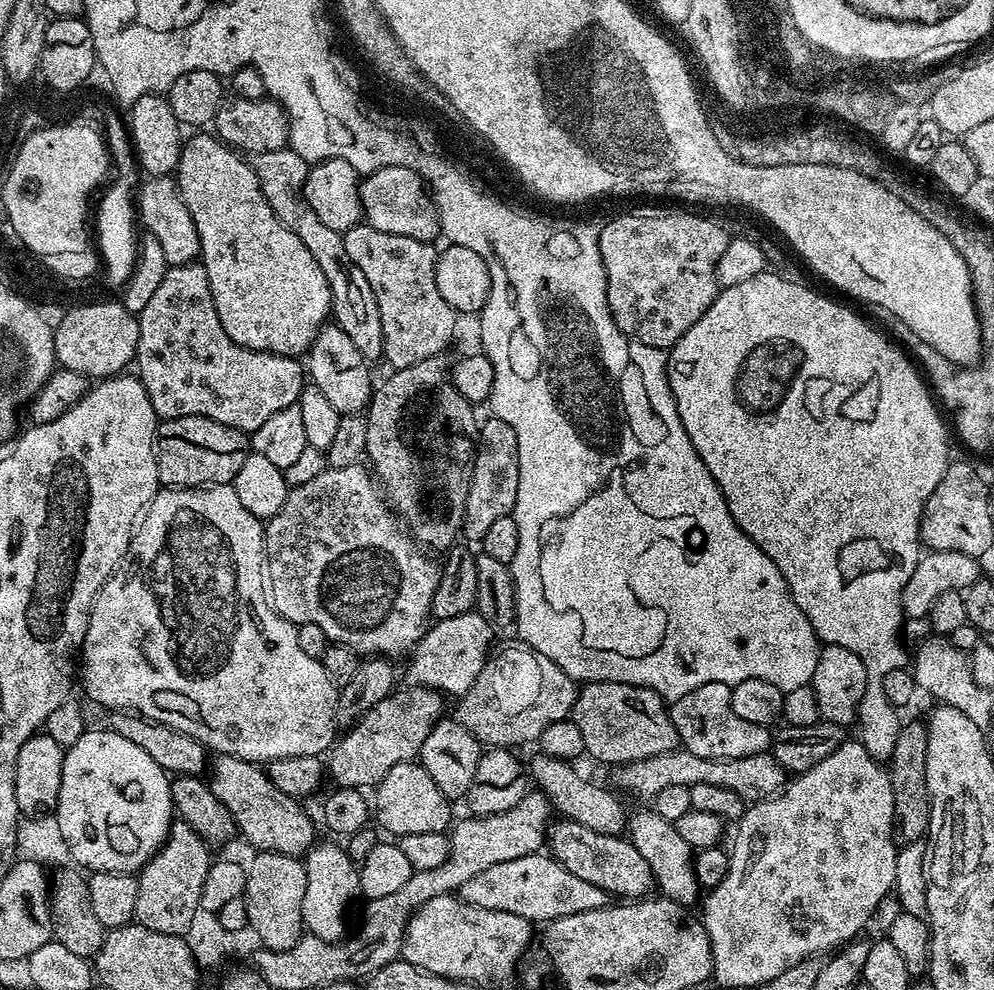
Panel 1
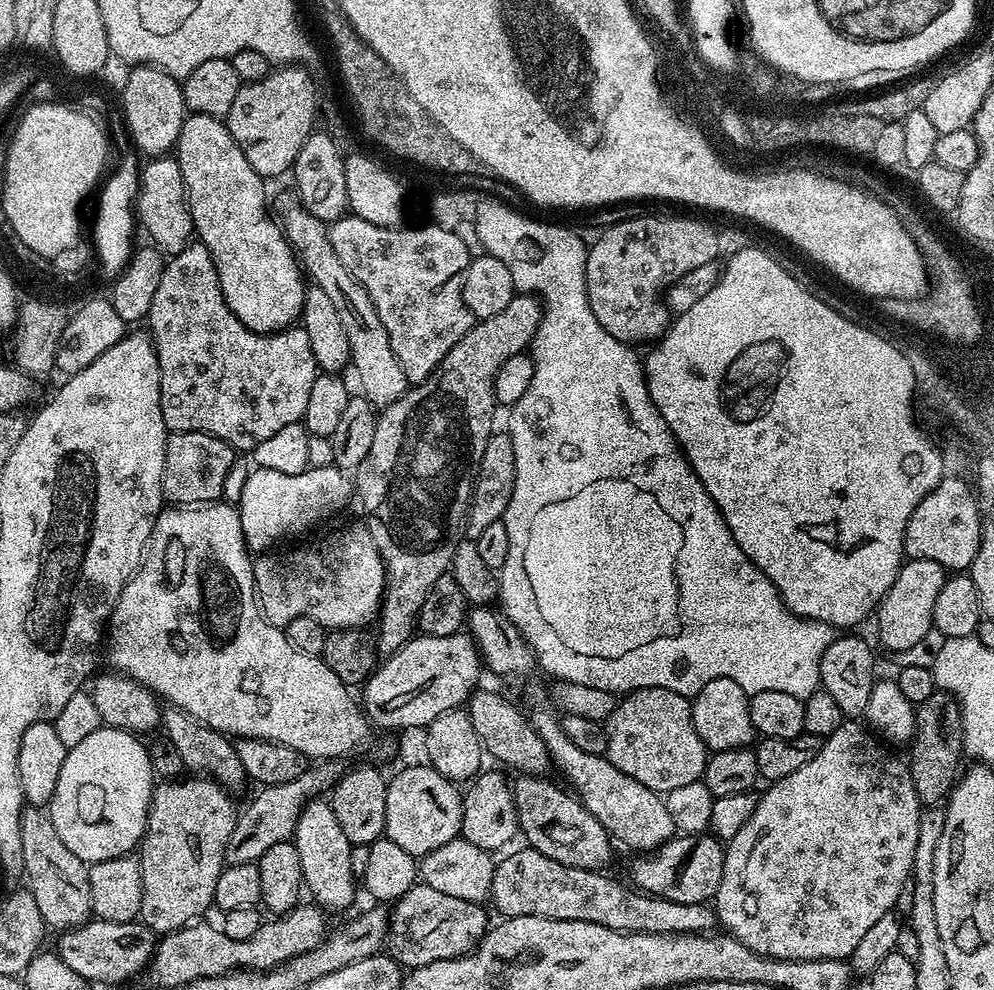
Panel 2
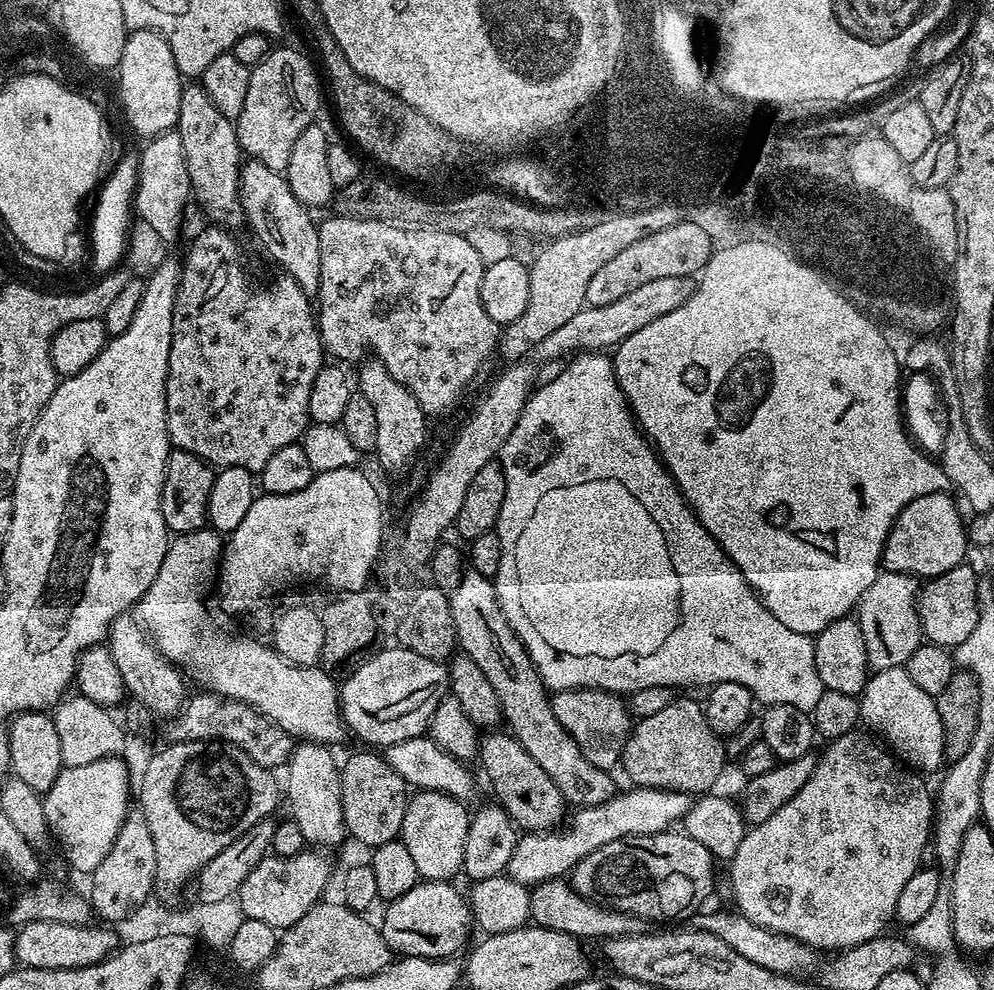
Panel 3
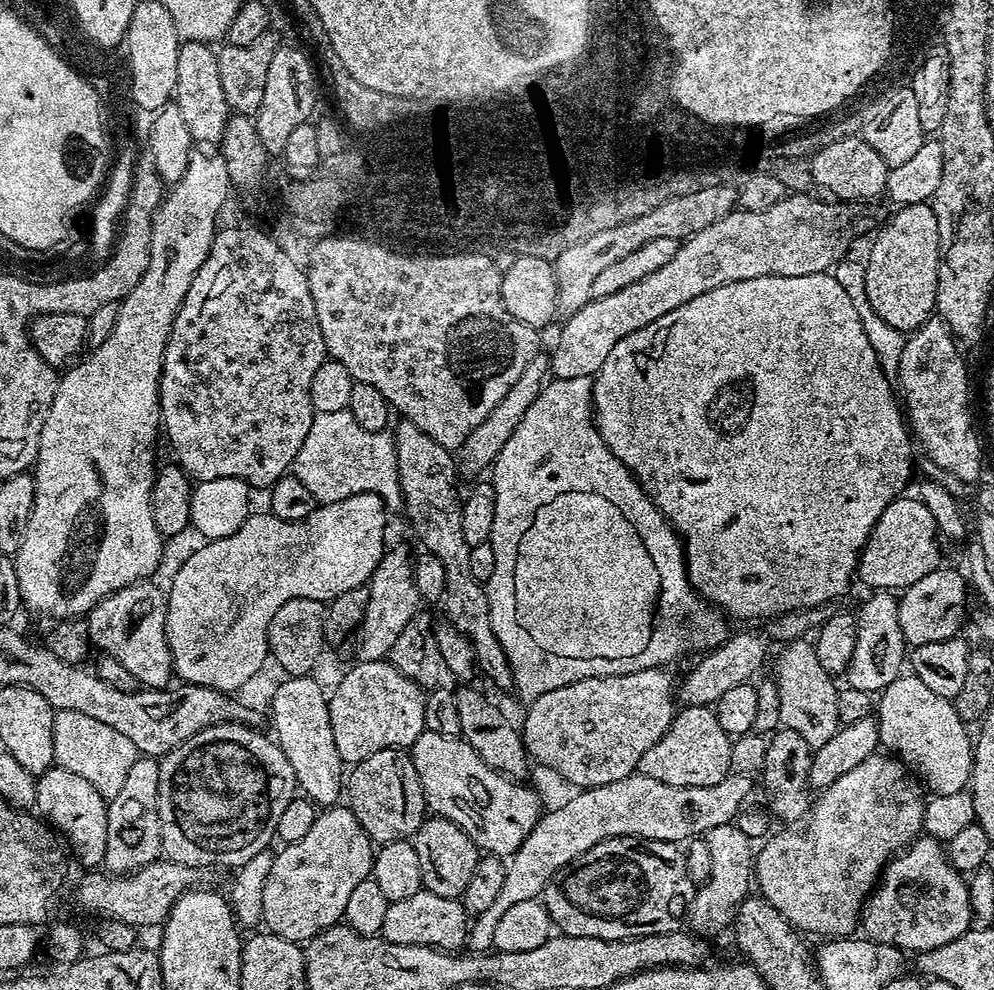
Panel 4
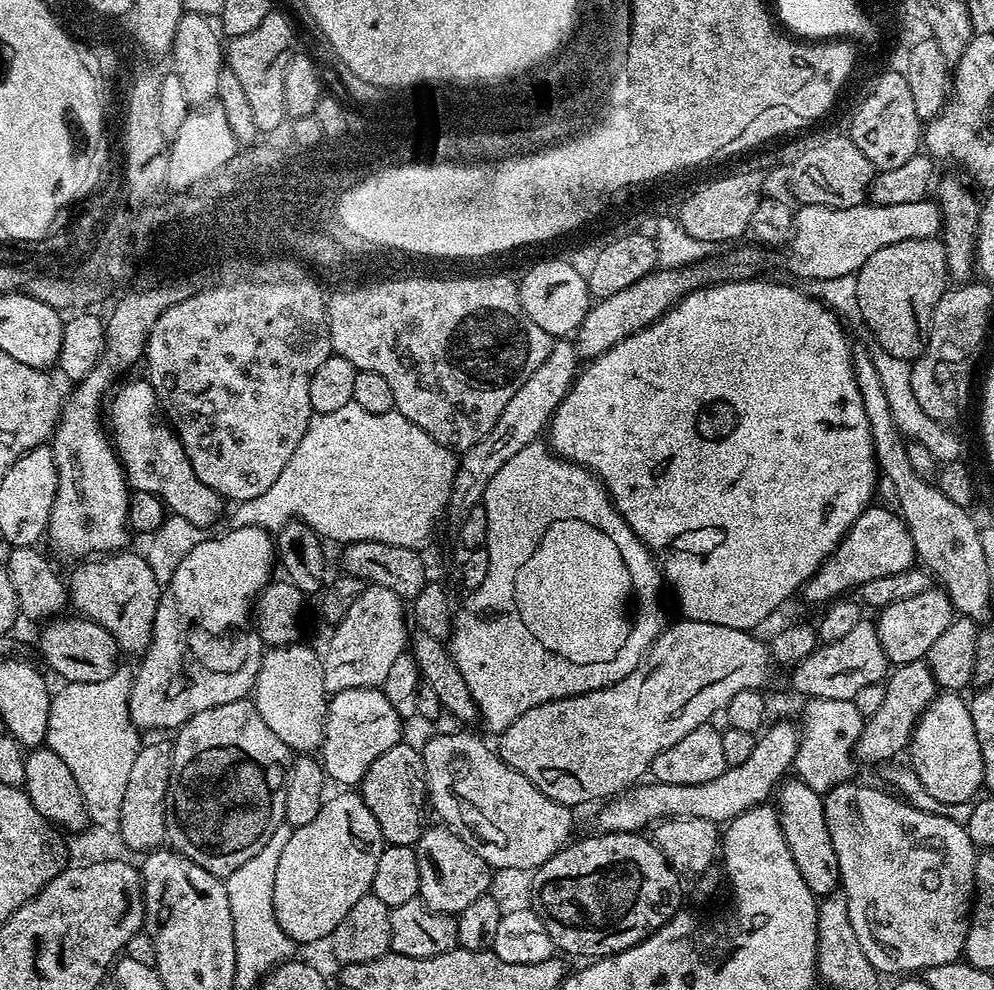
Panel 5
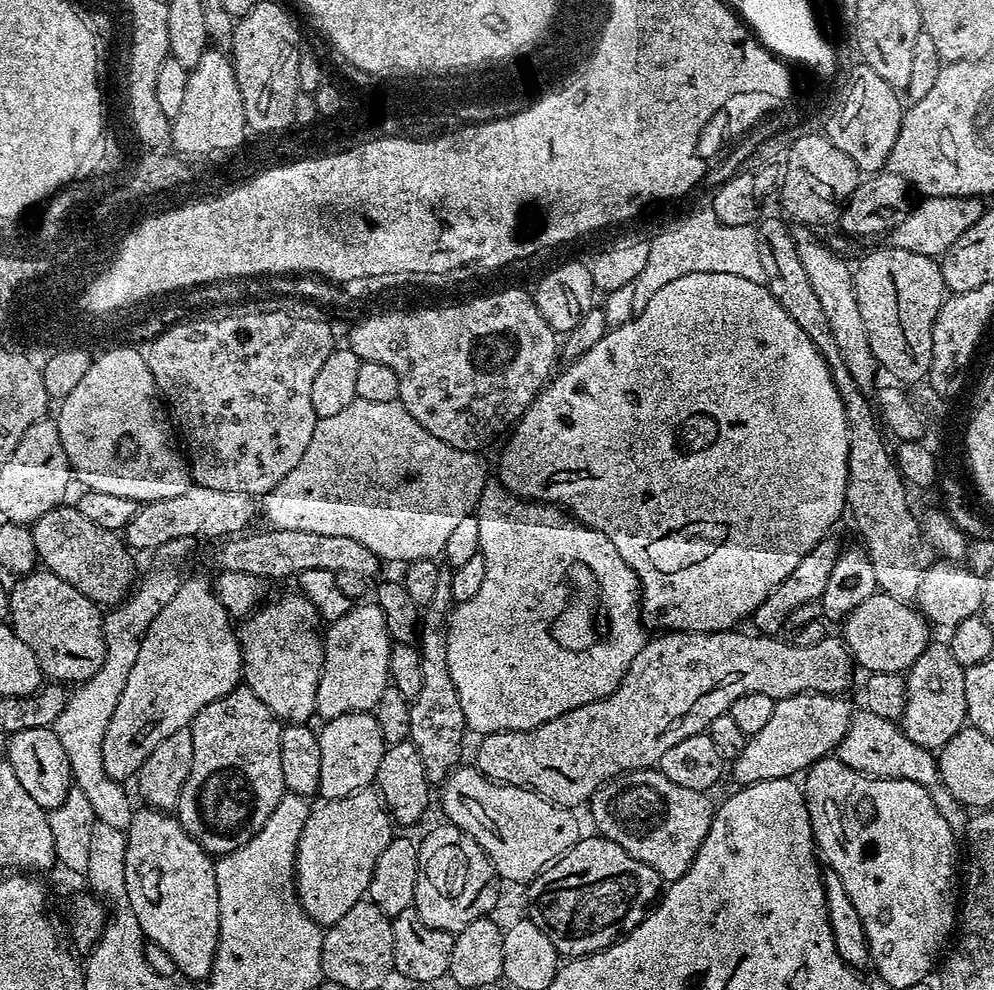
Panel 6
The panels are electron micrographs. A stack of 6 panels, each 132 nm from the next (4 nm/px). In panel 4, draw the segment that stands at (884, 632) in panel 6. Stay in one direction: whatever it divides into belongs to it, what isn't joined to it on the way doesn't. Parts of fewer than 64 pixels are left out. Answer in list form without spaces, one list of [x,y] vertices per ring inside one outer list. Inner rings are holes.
[[[947,566],[930,570],[926,578],[918,578],[914,586],[903,589],[898,596],[898,622],[902,626],[905,645],[917,648],[926,646],[926,642],[942,642],[957,635],[964,624],[964,615],[968,612],[967,591],[969,589],[965,577],[960,577],[954,569]]]

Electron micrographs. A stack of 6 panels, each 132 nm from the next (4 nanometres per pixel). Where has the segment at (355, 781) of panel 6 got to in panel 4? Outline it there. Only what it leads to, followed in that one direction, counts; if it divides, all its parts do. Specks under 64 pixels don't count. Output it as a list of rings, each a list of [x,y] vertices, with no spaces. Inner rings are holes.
[[[387,659],[382,660],[360,660],[356,665],[345,674],[340,680],[340,685],[336,689],[331,689],[330,703],[328,706],[328,713],[330,714],[330,726],[334,730],[334,746],[338,746],[338,754],[341,761],[345,765],[351,766],[362,762],[362,758],[370,758],[370,754],[378,754],[378,750],[386,750],[387,748],[402,748],[405,750],[411,749],[412,743],[426,731],[424,726],[424,697],[426,695],[425,689],[419,688],[415,682],[410,678],[402,675],[398,669],[392,665]]]

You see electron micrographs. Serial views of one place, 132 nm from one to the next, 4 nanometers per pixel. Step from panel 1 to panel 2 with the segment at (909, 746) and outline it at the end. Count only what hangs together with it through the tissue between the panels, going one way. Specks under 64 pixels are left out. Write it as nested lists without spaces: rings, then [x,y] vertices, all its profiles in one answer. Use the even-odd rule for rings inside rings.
[[[938,690],[930,694],[926,702],[915,705],[915,710],[916,734],[910,741],[912,760],[909,759],[907,765],[921,805],[936,806],[951,793],[961,771],[960,756],[965,755],[964,734],[960,730],[960,706],[949,692]]]

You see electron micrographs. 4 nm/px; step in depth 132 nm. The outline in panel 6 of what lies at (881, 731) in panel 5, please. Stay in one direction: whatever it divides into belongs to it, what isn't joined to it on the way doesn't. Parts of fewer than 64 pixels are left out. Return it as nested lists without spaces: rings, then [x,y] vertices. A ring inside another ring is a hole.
[[[929,643],[928,648],[922,650],[918,662],[914,662],[914,666],[908,669],[906,673],[908,681],[906,710],[898,721],[906,734],[906,738],[910,738],[910,742],[918,742],[918,746],[929,750],[944,748],[946,742],[950,742],[950,738],[954,738],[954,734],[958,734],[958,730],[965,728],[968,719],[968,711],[966,710],[966,682],[964,681],[965,669],[958,662],[958,658],[954,658],[954,654],[948,648],[947,643],[936,643]]]

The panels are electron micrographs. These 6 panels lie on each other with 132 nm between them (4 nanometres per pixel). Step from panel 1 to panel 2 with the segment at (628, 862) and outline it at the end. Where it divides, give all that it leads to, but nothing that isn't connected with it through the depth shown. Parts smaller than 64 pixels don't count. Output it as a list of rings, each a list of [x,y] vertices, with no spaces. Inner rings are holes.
[[[517,775],[511,781],[514,806],[518,814],[518,829],[525,836],[527,847],[546,854],[554,862],[591,872],[607,869],[612,860],[614,841],[607,830],[586,810],[586,806],[571,791],[558,788],[544,776]]]

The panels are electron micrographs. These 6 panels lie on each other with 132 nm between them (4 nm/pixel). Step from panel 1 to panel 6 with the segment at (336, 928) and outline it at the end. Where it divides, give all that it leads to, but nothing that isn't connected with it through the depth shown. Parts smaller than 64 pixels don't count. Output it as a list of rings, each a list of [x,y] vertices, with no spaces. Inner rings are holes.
[[[299,594],[280,596],[277,600],[269,599],[239,625],[238,639],[240,657],[244,663],[242,680],[247,688],[258,694],[258,698],[262,698],[262,702],[266,702],[268,709],[281,721],[288,724],[308,724],[316,716],[318,682],[324,665],[322,621],[311,602]]]

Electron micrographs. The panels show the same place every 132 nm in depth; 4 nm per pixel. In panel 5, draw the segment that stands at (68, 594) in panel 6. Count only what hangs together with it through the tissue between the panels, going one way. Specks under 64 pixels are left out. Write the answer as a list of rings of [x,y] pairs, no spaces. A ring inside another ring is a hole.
[[[64,614],[50,620],[40,636],[40,650],[45,662],[65,683],[102,682],[120,666],[119,644],[104,627],[79,614]]]

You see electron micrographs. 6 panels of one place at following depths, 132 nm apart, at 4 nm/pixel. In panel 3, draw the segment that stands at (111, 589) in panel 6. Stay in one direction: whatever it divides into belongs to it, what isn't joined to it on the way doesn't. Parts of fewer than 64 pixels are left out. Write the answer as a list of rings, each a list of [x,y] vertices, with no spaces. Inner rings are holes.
[[[125,614],[113,622],[108,632],[106,647],[112,653],[114,663],[122,673],[124,691],[129,697],[141,701],[156,718],[161,716],[171,718],[180,713],[186,699],[185,677],[177,665],[156,649],[135,615]]]

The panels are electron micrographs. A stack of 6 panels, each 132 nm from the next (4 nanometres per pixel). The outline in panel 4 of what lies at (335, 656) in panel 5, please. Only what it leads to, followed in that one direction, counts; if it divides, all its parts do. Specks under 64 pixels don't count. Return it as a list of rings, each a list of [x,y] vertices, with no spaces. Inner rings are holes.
[[[389,547],[384,556],[378,562],[371,580],[366,587],[368,589],[368,601],[366,602],[366,614],[360,623],[358,633],[358,645],[360,644],[360,660],[382,660],[387,657],[390,646],[394,646],[398,634],[406,630],[410,618],[416,615],[422,601],[412,573],[413,561],[408,560],[408,552],[404,548]]]

